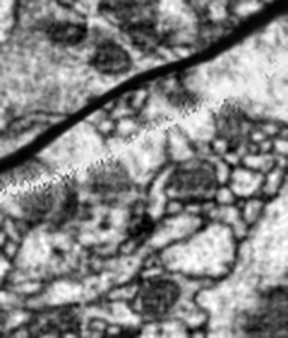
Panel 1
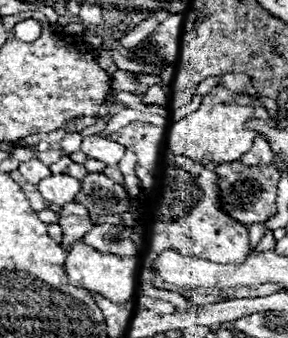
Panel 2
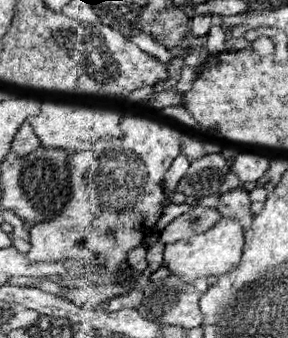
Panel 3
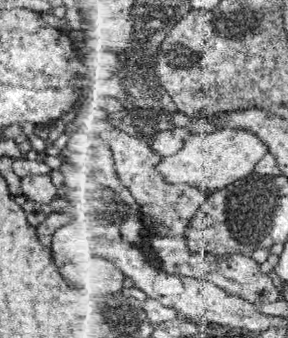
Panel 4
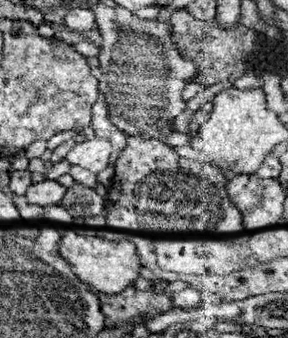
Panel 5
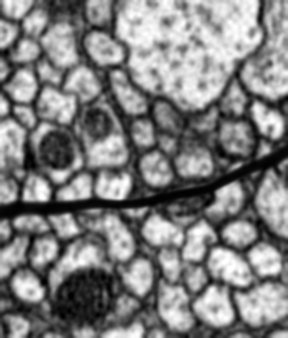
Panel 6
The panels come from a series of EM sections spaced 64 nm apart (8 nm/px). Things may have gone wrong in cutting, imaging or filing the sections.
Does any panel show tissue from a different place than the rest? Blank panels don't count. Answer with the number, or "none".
6

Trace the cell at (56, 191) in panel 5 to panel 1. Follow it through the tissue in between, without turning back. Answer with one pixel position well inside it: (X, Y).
(245, 183)

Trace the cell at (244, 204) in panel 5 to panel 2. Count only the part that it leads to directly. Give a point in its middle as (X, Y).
(249, 192)

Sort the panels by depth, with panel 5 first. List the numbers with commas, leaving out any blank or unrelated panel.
5, 2, 3, 1, 4

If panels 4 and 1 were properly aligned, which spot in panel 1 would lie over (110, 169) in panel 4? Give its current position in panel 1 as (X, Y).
(172, 144)

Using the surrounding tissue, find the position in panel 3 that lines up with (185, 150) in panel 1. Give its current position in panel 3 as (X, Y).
(193, 150)

